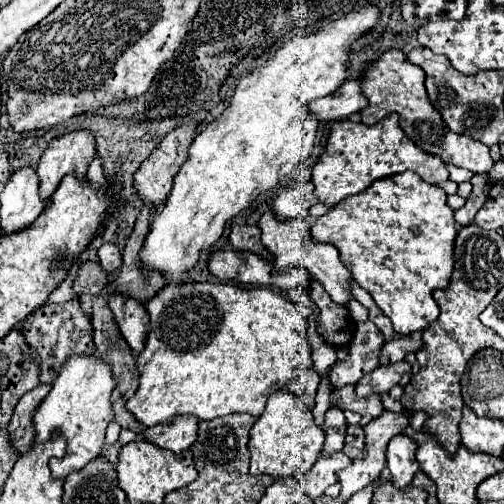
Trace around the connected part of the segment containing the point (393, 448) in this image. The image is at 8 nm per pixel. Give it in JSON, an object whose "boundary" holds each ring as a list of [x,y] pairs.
{"boundary":[[[399,434],[395,436],[387,446],[387,468],[391,472],[391,482],[397,488],[405,488],[411,484],[415,472],[419,470],[419,464],[415,460],[417,442],[413,438]]]}

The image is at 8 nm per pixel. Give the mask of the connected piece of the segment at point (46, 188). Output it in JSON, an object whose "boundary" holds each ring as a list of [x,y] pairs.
{"boundary":[[[89,130],[69,132],[51,140],[37,164],[43,202],[49,200],[49,196],[55,192],[65,174],[85,176],[93,156],[95,136]]]}

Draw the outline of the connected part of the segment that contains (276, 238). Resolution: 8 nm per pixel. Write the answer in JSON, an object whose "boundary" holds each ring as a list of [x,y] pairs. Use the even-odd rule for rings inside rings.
{"boundary":[[[265,210],[261,214],[259,220],[259,228],[263,232],[261,242],[271,250],[271,254],[275,256],[275,268],[291,268],[291,266],[301,266],[305,268],[315,280],[319,280],[325,290],[331,294],[333,302],[337,304],[347,304],[351,300],[349,294],[349,280],[351,274],[349,270],[343,266],[341,258],[339,258],[339,250],[333,244],[317,244],[311,238],[311,222],[309,218],[293,218],[289,222],[281,222],[277,218],[273,218],[273,210]]]}

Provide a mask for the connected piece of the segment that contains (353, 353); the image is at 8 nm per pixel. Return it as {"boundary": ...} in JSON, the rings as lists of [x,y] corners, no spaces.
{"boundary":[[[371,320],[357,324],[357,332],[349,344],[347,358],[343,362],[337,362],[329,372],[331,386],[343,388],[349,384],[357,384],[365,374],[373,372],[379,366],[383,344],[385,338]]]}

